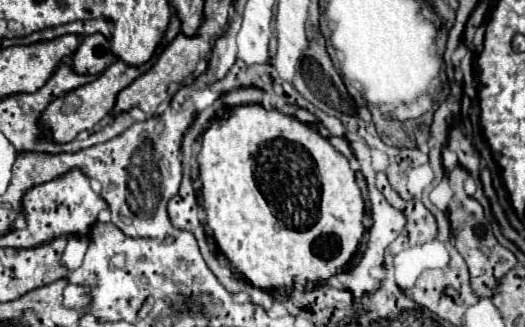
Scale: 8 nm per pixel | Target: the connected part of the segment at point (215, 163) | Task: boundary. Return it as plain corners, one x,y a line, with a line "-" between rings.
238,105
236,109
228,111
228,117
214,117
210,121
210,125
206,127
206,131
200,137
200,151
196,155
198,163
200,163
200,181
202,181
202,201
204,201
204,211
206,211
206,223
208,227
214,231
214,239
220,247
220,251
226,255
226,259
232,263
232,267
242,273
254,287
260,289
276,289
276,291
284,291
288,287
294,287
294,283
320,283
326,281
328,277
332,277
336,271
344,269
348,265
348,261
352,259
352,255
356,253
362,235
364,235
364,225
362,225
362,217
364,217
364,199
360,195
360,189
356,185
356,177
354,171
348,165
348,159
338,153
328,139
324,139
316,129
312,129
310,125
298,121
296,117
290,115
282,115
276,109
264,109
262,105

